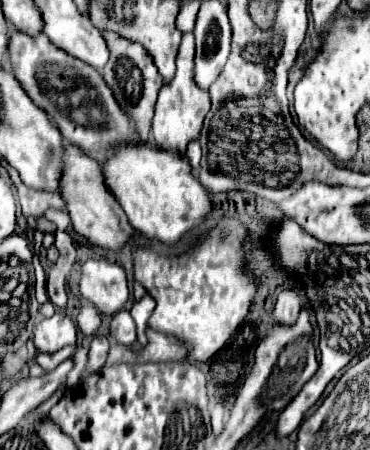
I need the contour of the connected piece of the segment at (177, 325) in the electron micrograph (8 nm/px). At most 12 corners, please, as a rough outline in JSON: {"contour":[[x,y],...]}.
{"contour":[[220,226],[180,258],[134,252],[156,302],[150,328],[206,362],[256,288],[242,228]]}

